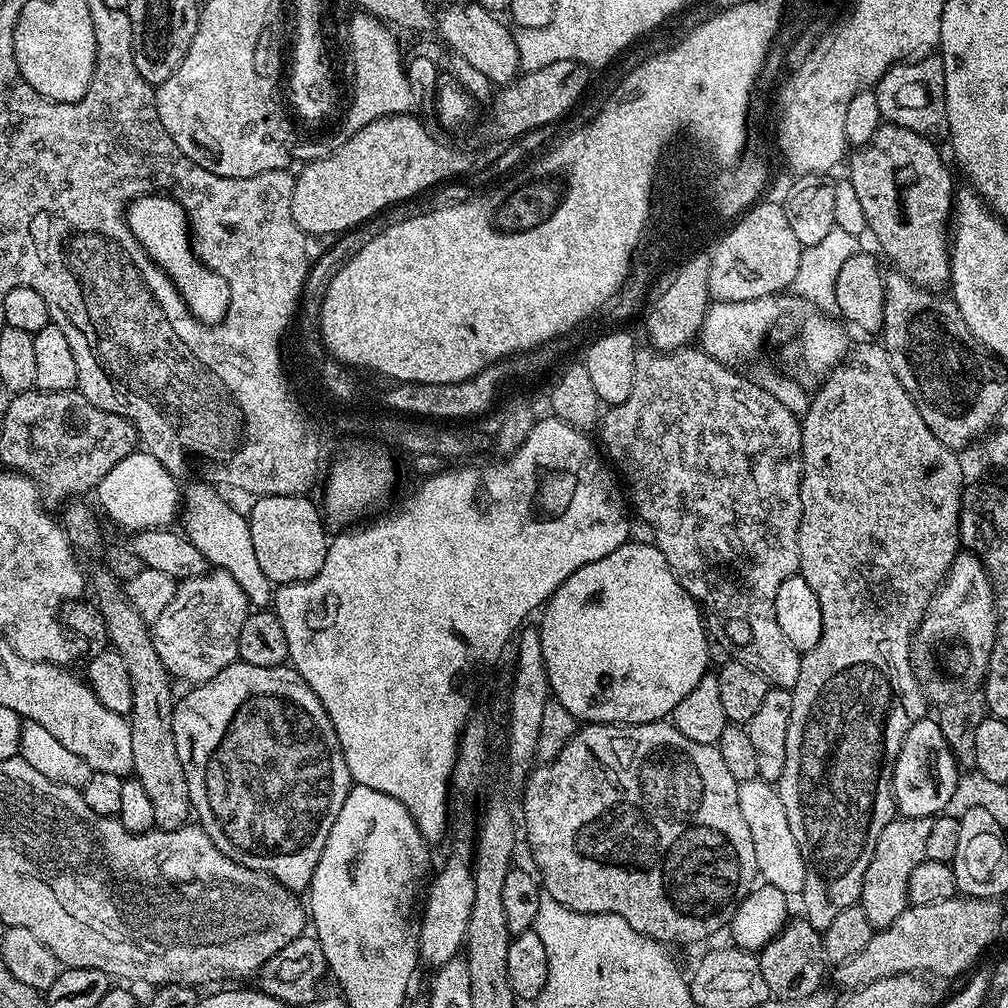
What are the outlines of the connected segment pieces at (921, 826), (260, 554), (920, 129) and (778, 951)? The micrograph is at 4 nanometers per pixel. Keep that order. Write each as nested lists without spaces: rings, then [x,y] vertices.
[[[900,816],[893,818],[886,830],[882,830],[878,846],[874,846],[874,858],[870,858],[870,866],[866,866],[866,878],[862,878],[862,890],[858,901],[858,906],[866,910],[866,918],[873,929],[879,930],[890,926],[890,922],[894,922],[894,918],[898,918],[898,914],[902,914],[910,906],[910,874],[914,874],[914,870],[926,858],[926,838],[930,838],[932,822],[931,816]]]
[[[262,496],[251,501],[252,513],[248,512],[246,517],[255,557],[273,586],[306,582],[326,562],[330,536],[324,533],[321,509],[310,501],[308,496]]]
[[[929,54],[923,58],[913,59],[911,62],[901,62],[893,66],[890,70],[886,70],[886,74],[876,83],[875,94],[878,98],[878,110],[880,111],[881,121],[887,122],[889,124],[897,124],[902,126],[906,130],[912,130],[914,134],[919,136],[926,136],[929,138],[936,138],[936,135],[943,133],[946,128],[946,121],[944,115],[946,114],[946,98],[944,97],[944,63],[940,60],[939,55]]]
[[[803,918],[789,919],[784,929],[767,946],[759,949],[762,978],[766,978],[769,993],[778,1000],[805,1000],[821,991],[824,980],[824,937],[821,929],[815,928]]]

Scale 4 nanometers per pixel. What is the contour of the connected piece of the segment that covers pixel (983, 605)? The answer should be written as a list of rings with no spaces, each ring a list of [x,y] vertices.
[[[961,550],[912,638],[912,673],[931,703],[933,700],[936,706],[943,706],[961,690],[983,681],[986,666],[990,666],[990,650],[994,650],[995,629],[996,607],[990,578],[973,552]]]

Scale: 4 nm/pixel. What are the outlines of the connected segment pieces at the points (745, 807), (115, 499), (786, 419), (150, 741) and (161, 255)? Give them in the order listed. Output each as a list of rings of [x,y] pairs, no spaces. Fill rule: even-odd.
[[[767,780],[739,781],[738,807],[742,810],[742,818],[746,818],[746,827],[750,829],[750,838],[754,842],[759,879],[769,888],[782,890],[789,898],[799,897],[804,891],[806,866],[802,850],[798,850],[798,842],[794,842],[794,833],[790,831],[790,822],[786,822],[786,810],[782,810],[779,791]]]
[[[137,450],[130,453],[118,466],[110,470],[100,479],[94,489],[94,497],[100,503],[100,508],[120,528],[125,528],[128,534],[164,530],[169,527],[172,519],[178,516],[182,504],[182,488],[178,486],[177,477],[164,469],[162,462],[149,452]]]
[[[651,346],[637,347],[634,358],[634,386],[630,386],[630,398],[626,398],[626,402],[621,404],[611,405],[603,413],[598,425],[598,440],[600,436],[599,443],[602,448],[604,443],[603,451],[611,467],[618,473],[631,507],[632,504],[636,507],[636,512],[640,515],[637,517],[652,529],[654,543],[666,558],[670,570],[676,575],[684,591],[696,601],[706,625],[707,635],[714,640],[716,637],[717,642],[729,652],[727,655],[731,659],[742,662],[742,666],[750,666],[750,670],[762,674],[762,678],[766,678],[771,687],[791,690],[798,682],[802,653],[794,650],[794,646],[790,646],[790,641],[786,639],[786,634],[782,634],[774,614],[774,598],[778,598],[778,586],[782,586],[786,578],[797,575],[800,570],[798,562],[798,530],[802,518],[800,420],[797,413],[782,406],[782,402],[778,402],[767,387],[760,385],[759,388],[736,372],[739,371],[733,370],[727,364],[719,364],[696,346],[679,348],[673,352],[657,352]]]
[[[101,570],[90,576],[90,584],[97,588],[94,603],[106,622],[109,645],[122,658],[126,674],[130,674],[130,690],[134,694],[130,726],[130,743],[134,749],[132,772],[142,782],[151,805],[154,806],[156,828],[182,828],[193,815],[190,790],[186,786],[186,770],[178,759],[178,745],[174,742],[172,709],[174,695],[168,671],[154,650],[152,629],[128,600],[127,591],[111,572]]]
[[[167,194],[139,196],[127,205],[126,215],[134,238],[138,238],[153,262],[176,283],[189,312],[203,324],[219,324],[228,312],[228,283],[218,273],[204,267],[196,256],[196,250],[192,247],[188,216],[179,202]]]

